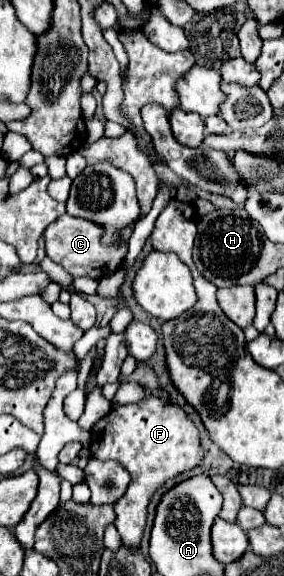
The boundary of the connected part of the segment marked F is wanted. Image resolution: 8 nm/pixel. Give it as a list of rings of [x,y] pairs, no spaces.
[[[157,397],[143,399],[143,403],[135,405],[115,407],[107,417],[99,419],[91,429],[91,455],[101,461],[113,459],[121,463],[131,475],[127,491],[113,505],[117,515],[115,527],[123,543],[129,547],[139,547],[147,519],[147,505],[155,489],[167,479],[201,465],[203,459],[199,431],[187,419],[187,413],[181,407],[169,405]]]

